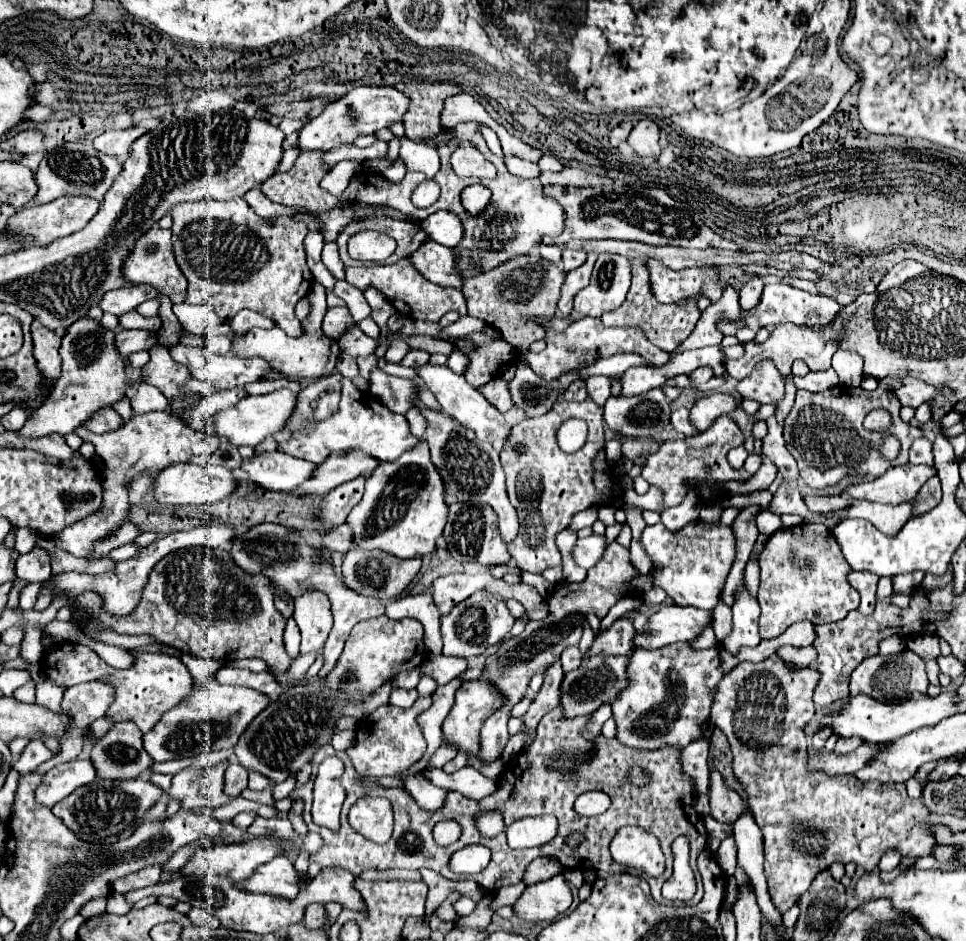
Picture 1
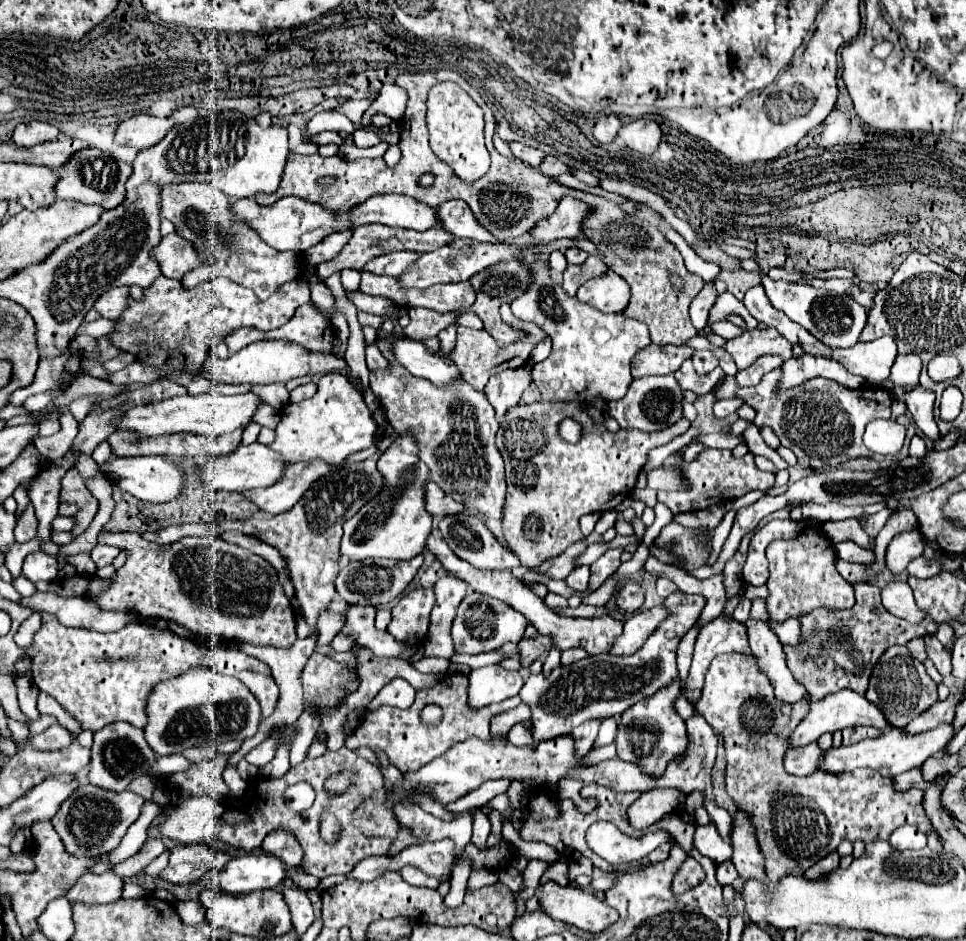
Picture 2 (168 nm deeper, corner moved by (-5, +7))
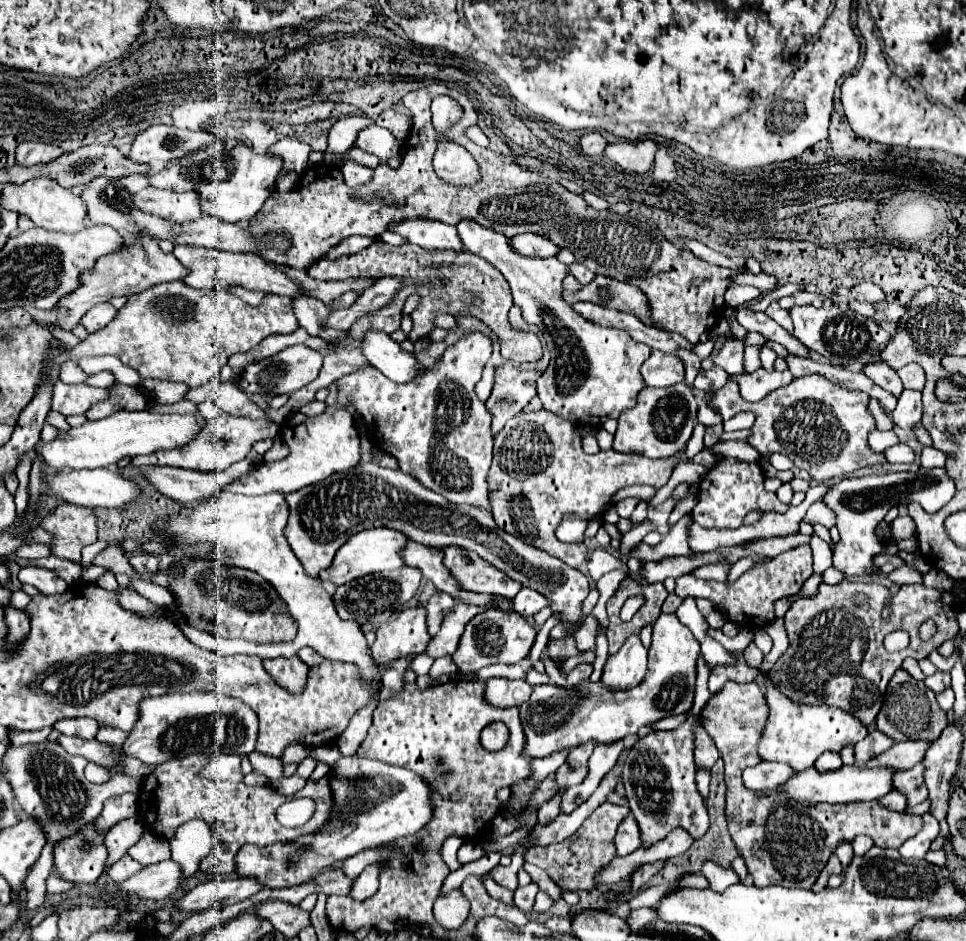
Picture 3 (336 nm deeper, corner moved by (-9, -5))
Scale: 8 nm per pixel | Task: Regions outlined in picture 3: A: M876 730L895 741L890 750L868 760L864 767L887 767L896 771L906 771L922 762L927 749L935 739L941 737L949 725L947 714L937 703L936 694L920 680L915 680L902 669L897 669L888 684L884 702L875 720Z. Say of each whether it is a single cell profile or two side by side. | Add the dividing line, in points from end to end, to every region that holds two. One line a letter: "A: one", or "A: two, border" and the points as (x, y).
A: two, border (895, 743), (907, 739), (926, 740), (930, 743)

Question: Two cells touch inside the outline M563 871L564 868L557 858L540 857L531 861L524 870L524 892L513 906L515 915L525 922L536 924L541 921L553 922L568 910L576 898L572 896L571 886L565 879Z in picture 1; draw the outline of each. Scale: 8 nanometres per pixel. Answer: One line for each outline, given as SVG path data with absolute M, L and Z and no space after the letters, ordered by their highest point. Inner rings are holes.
M540 857L531 861L524 870L523 884L525 886L551 879L564 871L557 858Z
M563 873L551 879L527 885L514 903L515 915L531 924L541 921L553 922L568 910L576 899L572 896L570 888Z

